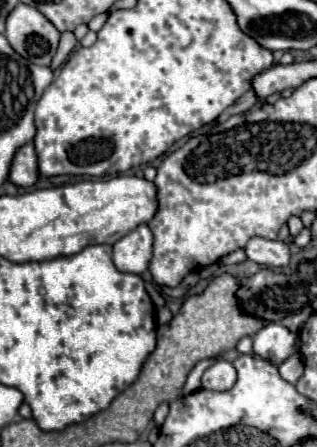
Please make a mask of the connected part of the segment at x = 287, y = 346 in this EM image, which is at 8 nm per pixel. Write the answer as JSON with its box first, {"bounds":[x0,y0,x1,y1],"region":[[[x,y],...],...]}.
{"bounds":[254,323,298,365],"region":[[[268,323],[254,335],[254,353],[274,365],[283,363],[298,347],[298,336],[282,323]]]}

